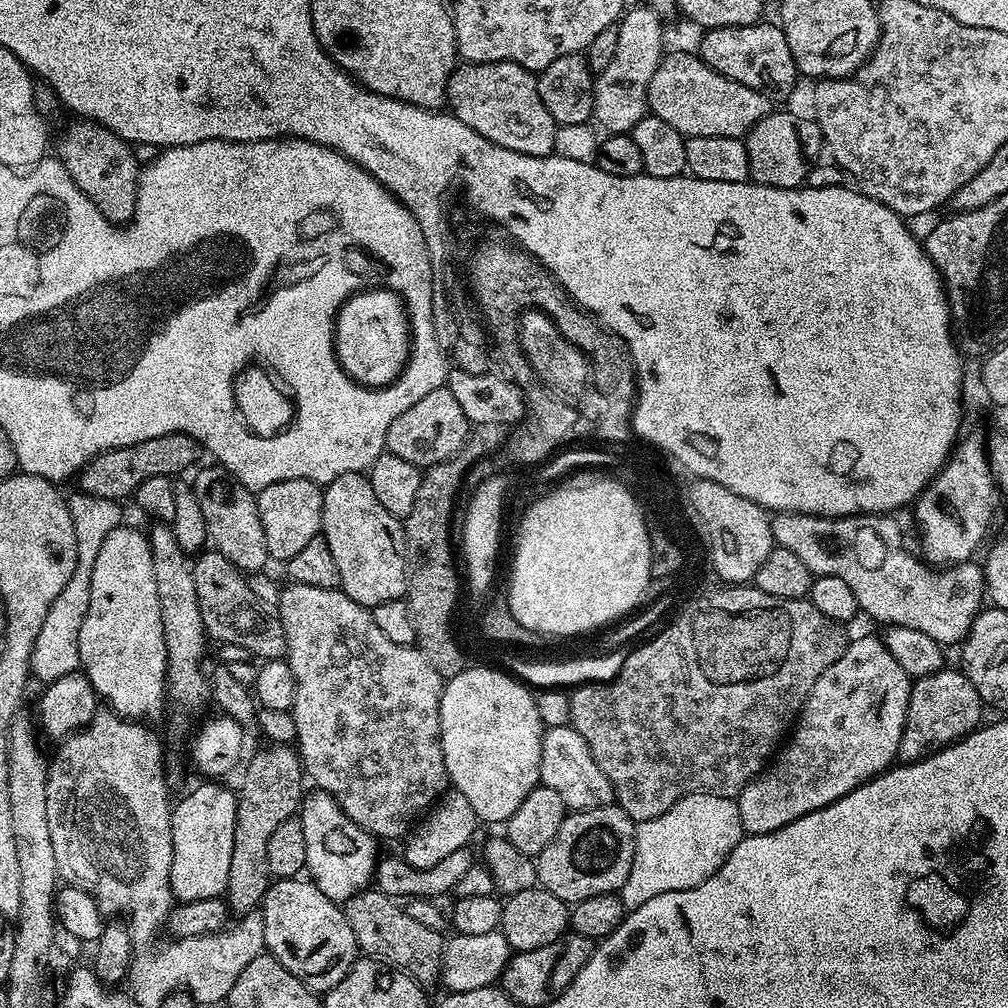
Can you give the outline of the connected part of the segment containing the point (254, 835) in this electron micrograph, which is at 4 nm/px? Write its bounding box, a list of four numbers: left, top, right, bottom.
[224,743,302,913]

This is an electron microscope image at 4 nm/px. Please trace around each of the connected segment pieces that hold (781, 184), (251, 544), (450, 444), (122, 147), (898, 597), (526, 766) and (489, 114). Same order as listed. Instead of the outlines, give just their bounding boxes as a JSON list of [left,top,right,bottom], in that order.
[[744,110,825,188],[191,466,270,574],[385,386,470,470],[55,118,141,226],[772,512,986,646],[440,667,545,825],[446,62,558,156]]

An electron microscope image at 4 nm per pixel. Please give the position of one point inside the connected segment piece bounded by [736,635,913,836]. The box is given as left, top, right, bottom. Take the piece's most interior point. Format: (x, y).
(850, 728)

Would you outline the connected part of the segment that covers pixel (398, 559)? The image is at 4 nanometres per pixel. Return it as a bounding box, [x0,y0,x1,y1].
[320,472,408,610]

